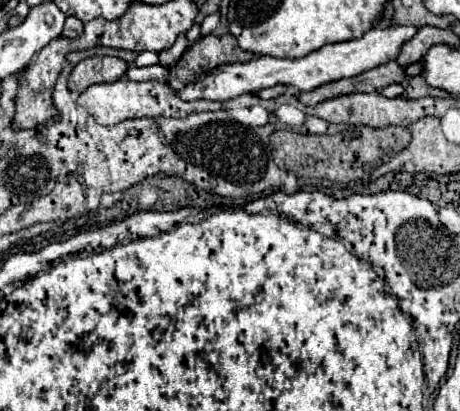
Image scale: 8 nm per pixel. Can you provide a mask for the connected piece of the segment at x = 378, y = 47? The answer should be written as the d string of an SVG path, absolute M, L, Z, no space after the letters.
M374 26L370 32L366 32L358 40L328 44L316 52L310 52L308 56L300 60L284 60L284 58L270 58L270 56L258 56L244 64L224 64L220 68L214 68L212 72L204 74L202 80L188 84L178 96L182 100L230 100L246 92L258 92L262 88L270 88L276 84L294 86L300 92L308 92L318 88L320 84L328 84L340 78L358 76L360 72L372 70L380 64L386 64L390 60L396 60L400 54L400 48L412 40L412 36L418 32L416 26Z

